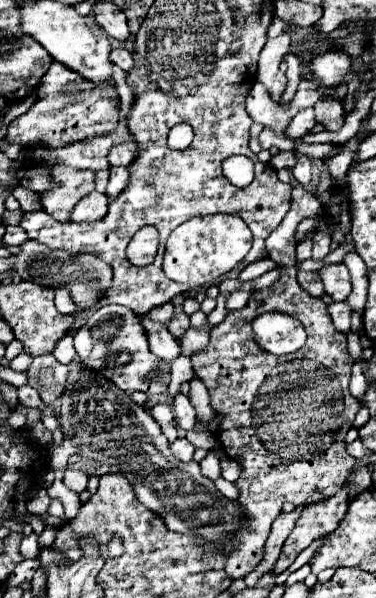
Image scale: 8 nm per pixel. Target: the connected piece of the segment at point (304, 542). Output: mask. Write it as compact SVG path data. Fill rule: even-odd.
M341 489L335 497L329 497L323 503L305 507L301 517L295 523L295 529L291 531L291 535L283 545L281 557L277 559L271 571L275 575L283 573L303 549L307 549L315 539L331 533L331 529L335 529L335 525L339 525L339 521L345 517L347 505L349 505L347 489Z

